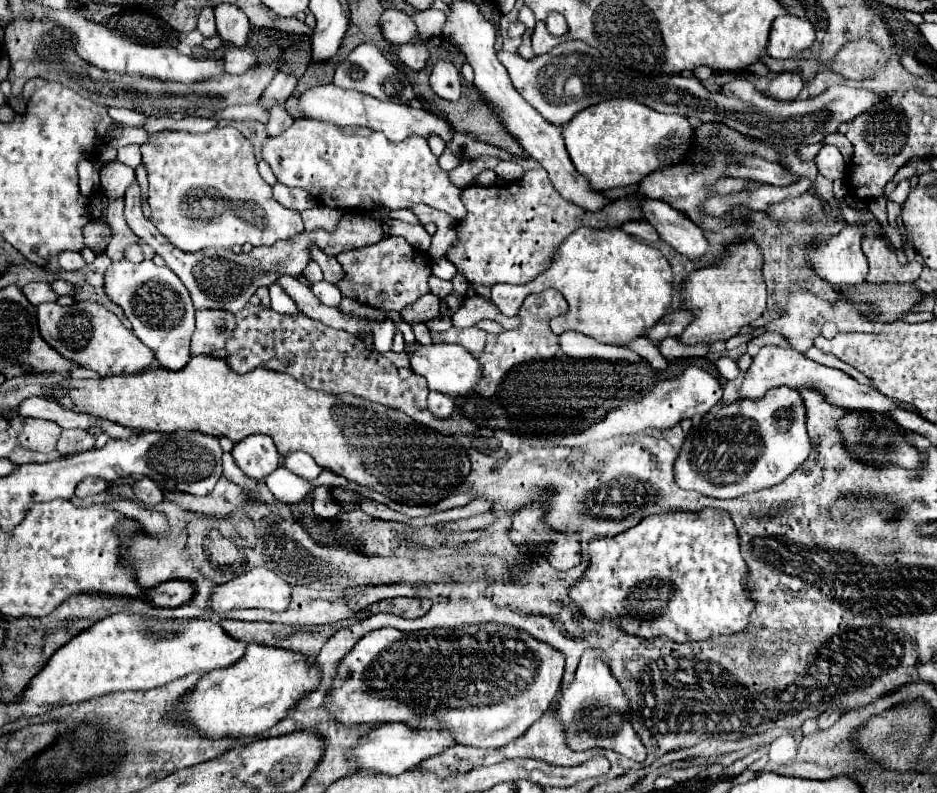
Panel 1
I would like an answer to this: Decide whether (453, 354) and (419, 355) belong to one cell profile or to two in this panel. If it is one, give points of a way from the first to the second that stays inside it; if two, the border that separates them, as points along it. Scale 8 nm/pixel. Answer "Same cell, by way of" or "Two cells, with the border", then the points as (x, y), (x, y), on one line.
Same cell, by way of (435, 354)

